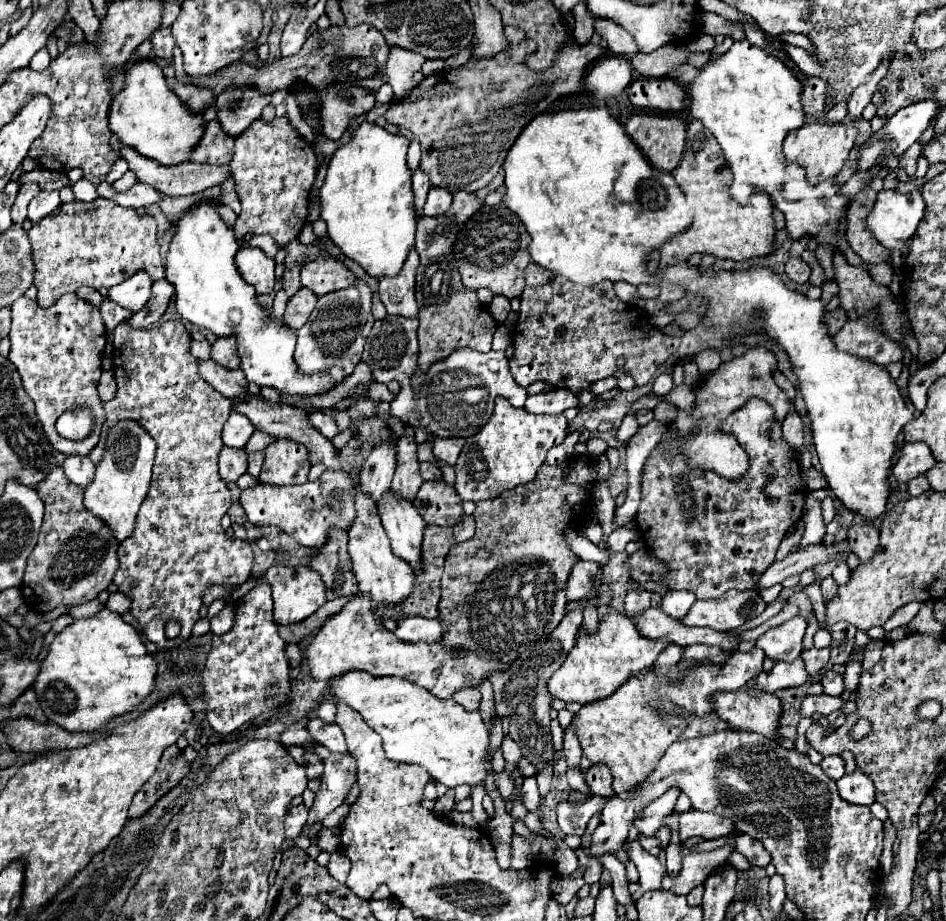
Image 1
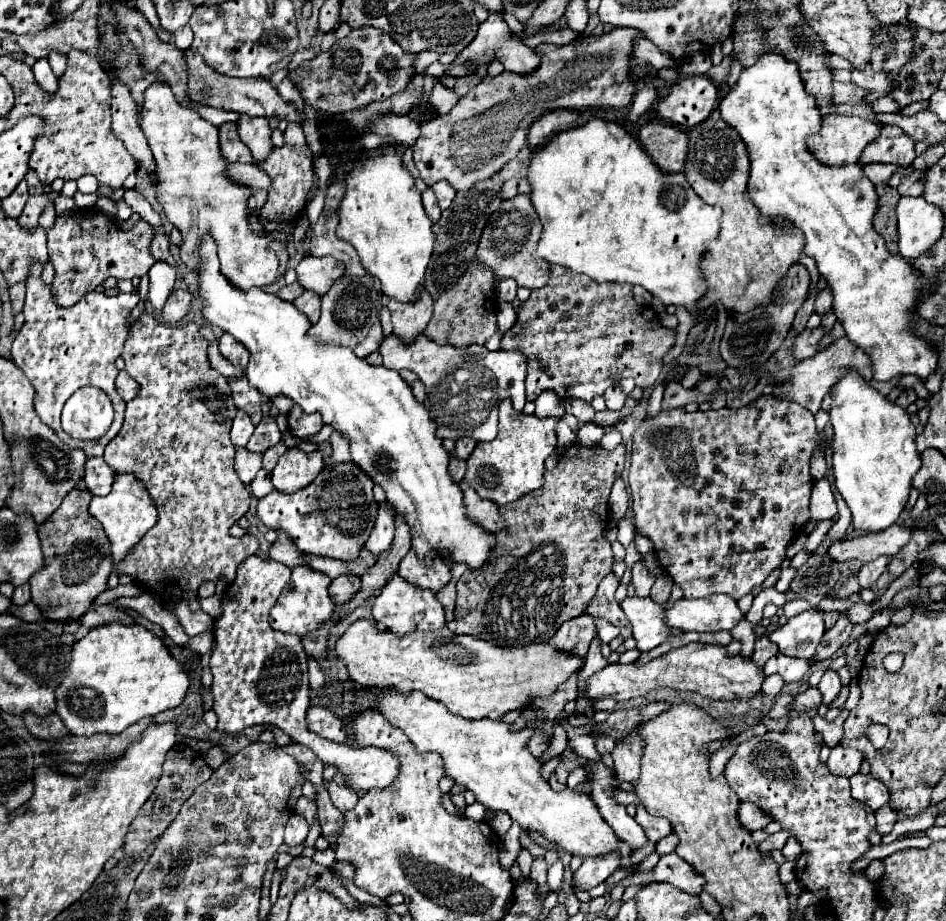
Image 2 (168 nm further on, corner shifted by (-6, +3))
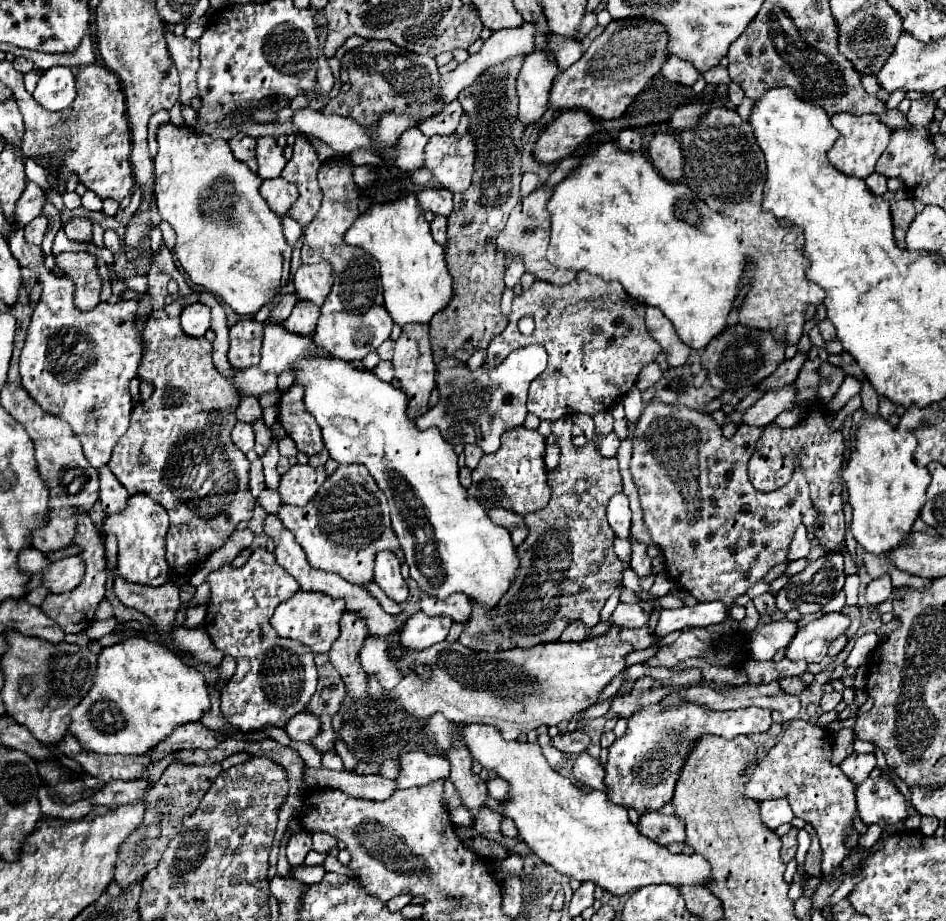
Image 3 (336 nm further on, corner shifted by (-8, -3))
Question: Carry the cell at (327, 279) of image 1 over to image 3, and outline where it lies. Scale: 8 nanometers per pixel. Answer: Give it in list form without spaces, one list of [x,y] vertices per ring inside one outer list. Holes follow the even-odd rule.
[[[317,262],[317,264],[303,264],[295,276],[293,284],[297,290],[299,300],[309,300],[317,306],[323,306],[327,294],[331,292],[333,286],[333,268],[329,262]]]

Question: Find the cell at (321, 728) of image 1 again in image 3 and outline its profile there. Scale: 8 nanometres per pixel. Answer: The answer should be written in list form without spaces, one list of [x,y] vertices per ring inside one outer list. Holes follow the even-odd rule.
[[[295,714],[295,718],[291,718],[291,722],[287,722],[287,736],[291,740],[305,740],[305,742],[311,742],[317,732],[319,732],[321,724],[319,724],[319,718],[315,714]]]

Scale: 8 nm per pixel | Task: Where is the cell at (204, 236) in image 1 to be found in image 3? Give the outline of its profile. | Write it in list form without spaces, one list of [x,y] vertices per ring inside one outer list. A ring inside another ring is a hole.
[[[265,322],[259,368],[265,372],[281,374],[285,368],[297,362],[295,382],[305,386],[305,406],[323,430],[323,444],[329,450],[329,456],[339,464],[365,464],[377,486],[387,494],[395,536],[405,552],[405,562],[411,568],[411,578],[419,584],[421,592],[439,600],[461,592],[469,600],[481,604],[485,610],[495,608],[517,574],[517,548],[511,542],[509,530],[493,524],[485,508],[475,498],[469,498],[467,490],[459,484],[459,466],[453,446],[445,442],[435,428],[425,432],[415,428],[415,424],[407,418],[407,396],[399,388],[379,380],[369,370],[355,370],[341,358],[317,358],[309,354],[313,350],[315,346],[311,336],[291,334],[279,324]]]

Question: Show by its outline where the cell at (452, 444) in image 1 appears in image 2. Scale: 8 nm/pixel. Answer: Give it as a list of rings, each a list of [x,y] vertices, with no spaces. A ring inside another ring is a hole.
[[[459,438],[455,442],[455,456],[459,456],[461,460],[467,460],[469,454],[473,452],[475,444],[477,444],[477,440],[473,440],[473,438]]]

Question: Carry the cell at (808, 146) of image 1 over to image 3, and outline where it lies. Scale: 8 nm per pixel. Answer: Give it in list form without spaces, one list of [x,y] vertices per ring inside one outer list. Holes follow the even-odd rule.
[[[835,114],[831,118],[831,124],[839,130],[839,140],[831,148],[829,162],[843,174],[847,176],[857,176],[857,178],[867,178],[871,172],[875,172],[875,162],[883,154],[883,150],[889,144],[891,130],[881,122],[877,114],[865,114],[865,116],[855,116],[855,114]]]

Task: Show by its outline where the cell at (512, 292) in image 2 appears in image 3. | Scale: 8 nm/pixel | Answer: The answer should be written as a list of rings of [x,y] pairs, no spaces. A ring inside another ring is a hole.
[[[515,258],[515,262],[511,262],[511,264],[507,266],[507,274],[505,274],[505,284],[507,284],[507,288],[513,288],[515,284],[519,284],[523,272],[525,272],[523,262],[519,262],[519,258]]]

